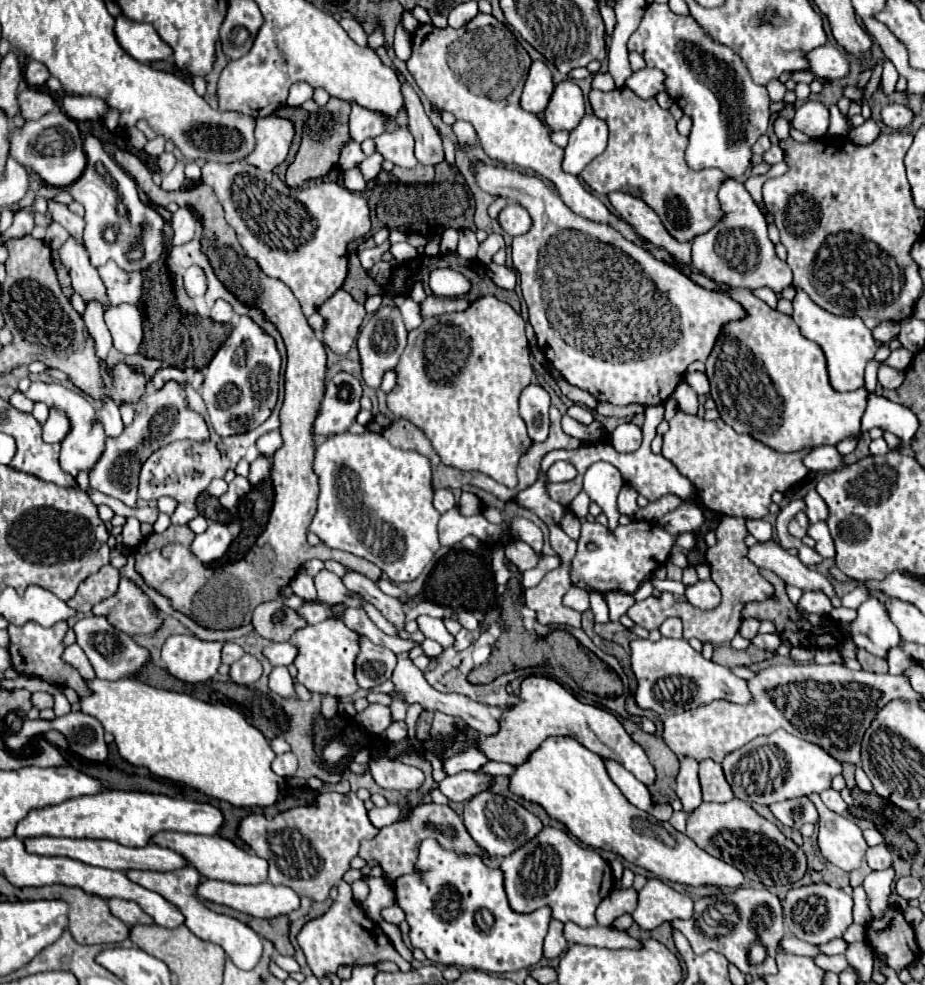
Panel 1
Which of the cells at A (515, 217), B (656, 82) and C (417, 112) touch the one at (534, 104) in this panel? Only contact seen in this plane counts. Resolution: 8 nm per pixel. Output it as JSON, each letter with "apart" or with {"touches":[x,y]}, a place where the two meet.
{"A":"apart","B":"apart","C":"apart"}

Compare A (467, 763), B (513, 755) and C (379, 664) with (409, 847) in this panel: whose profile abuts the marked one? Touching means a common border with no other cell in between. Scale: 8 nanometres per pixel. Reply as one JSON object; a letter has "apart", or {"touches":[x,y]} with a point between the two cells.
{"A":"apart","B":"apart","C":"apart"}

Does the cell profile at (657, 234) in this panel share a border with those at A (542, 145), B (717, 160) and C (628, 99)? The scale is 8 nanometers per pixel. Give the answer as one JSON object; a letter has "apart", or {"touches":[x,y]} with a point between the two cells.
{"A":{"touches":[647,241]},"B":"apart","C":{"touches":[654,212]}}

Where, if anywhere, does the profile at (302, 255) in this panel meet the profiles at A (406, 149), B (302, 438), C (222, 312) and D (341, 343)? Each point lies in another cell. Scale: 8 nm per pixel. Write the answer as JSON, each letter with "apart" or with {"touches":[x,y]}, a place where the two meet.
{"A":"apart","B":{"touches":[248,256]},"C":"apart","D":{"touches":[328,297]}}

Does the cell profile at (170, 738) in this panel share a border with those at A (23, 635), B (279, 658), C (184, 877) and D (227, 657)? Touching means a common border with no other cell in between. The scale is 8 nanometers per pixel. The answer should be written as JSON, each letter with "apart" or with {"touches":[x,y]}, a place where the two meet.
{"A":{"touches":[86,688]},"B":"apart","C":"apart","D":"apart"}

